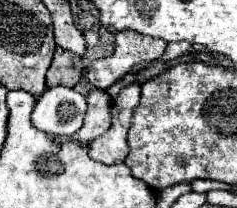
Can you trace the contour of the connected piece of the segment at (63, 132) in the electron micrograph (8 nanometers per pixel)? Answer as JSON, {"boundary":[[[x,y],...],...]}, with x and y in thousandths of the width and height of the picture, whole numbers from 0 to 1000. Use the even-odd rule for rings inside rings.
{"boundary":[[[203,423],[152,490],[135,596],[211,654],[304,654],[346,615],[363,471],[312,423]]]}

